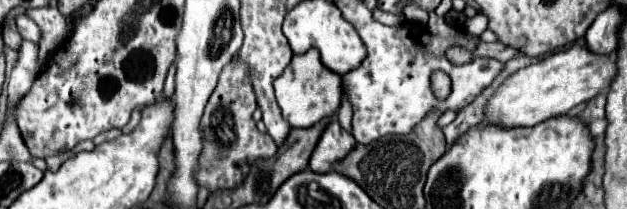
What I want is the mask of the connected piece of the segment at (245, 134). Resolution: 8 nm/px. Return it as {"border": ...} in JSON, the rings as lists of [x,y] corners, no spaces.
{"border":[[[238,55],[222,69],[216,89],[212,91],[204,115],[200,119],[202,131],[202,153],[198,157],[198,171],[194,173],[200,187],[206,187],[210,193],[218,189],[238,187],[250,171],[250,165],[258,159],[272,157],[278,147],[270,135],[256,129],[252,113],[256,111],[256,95],[250,81],[250,69]]]}

